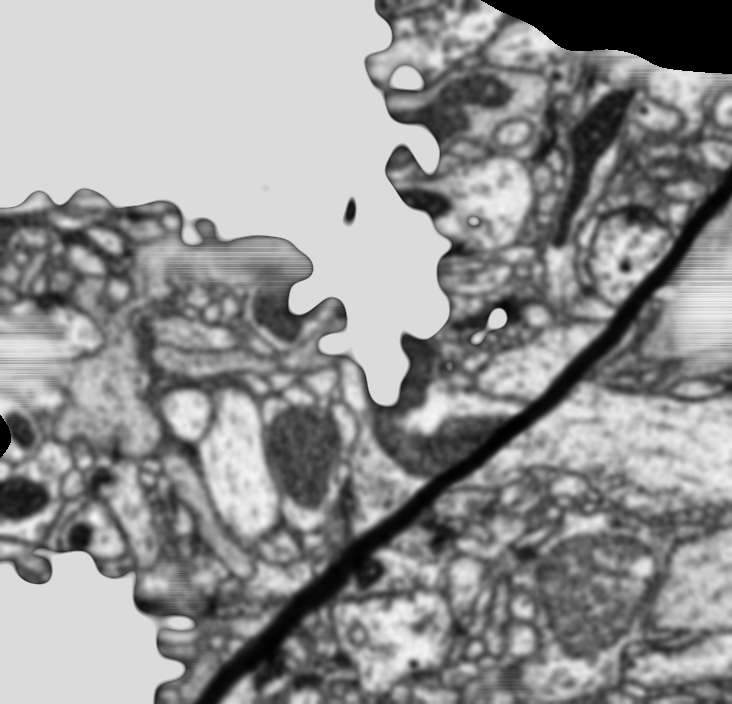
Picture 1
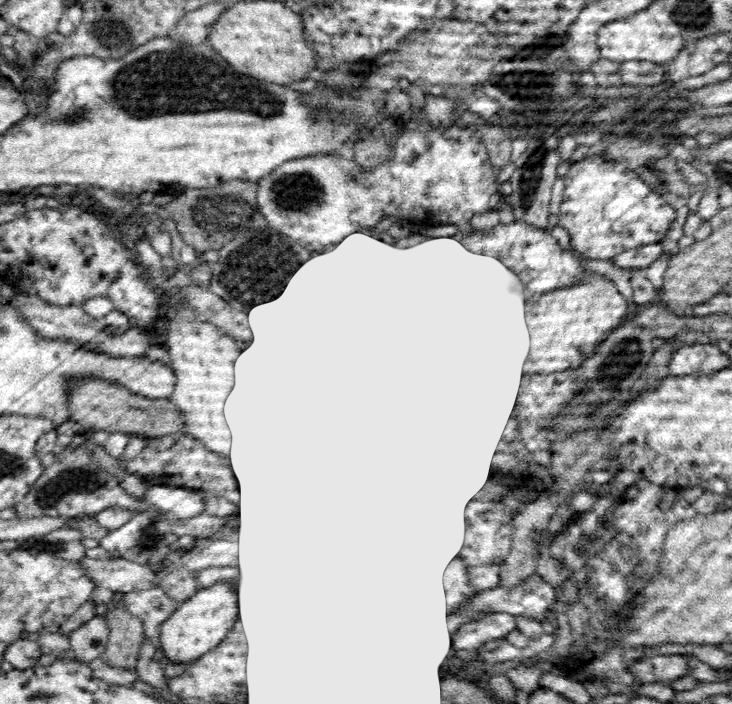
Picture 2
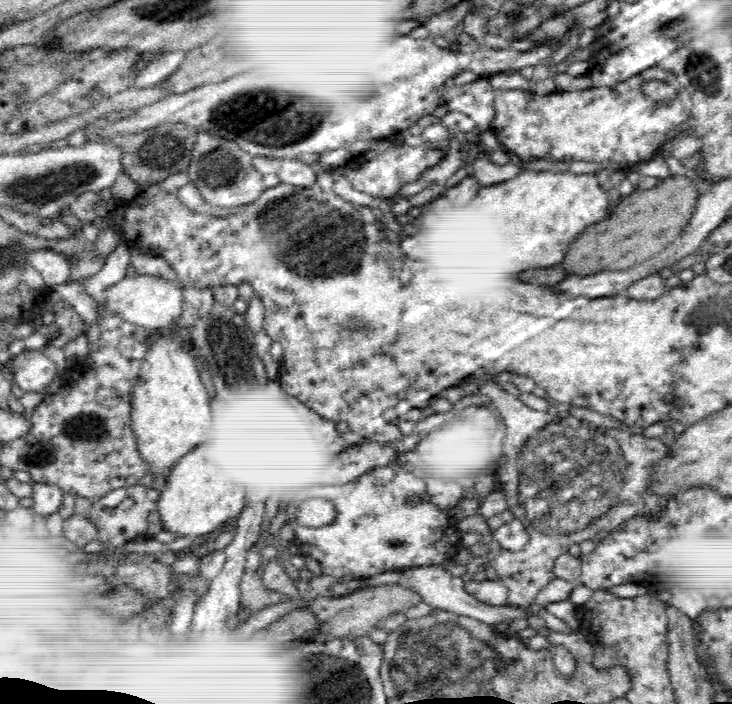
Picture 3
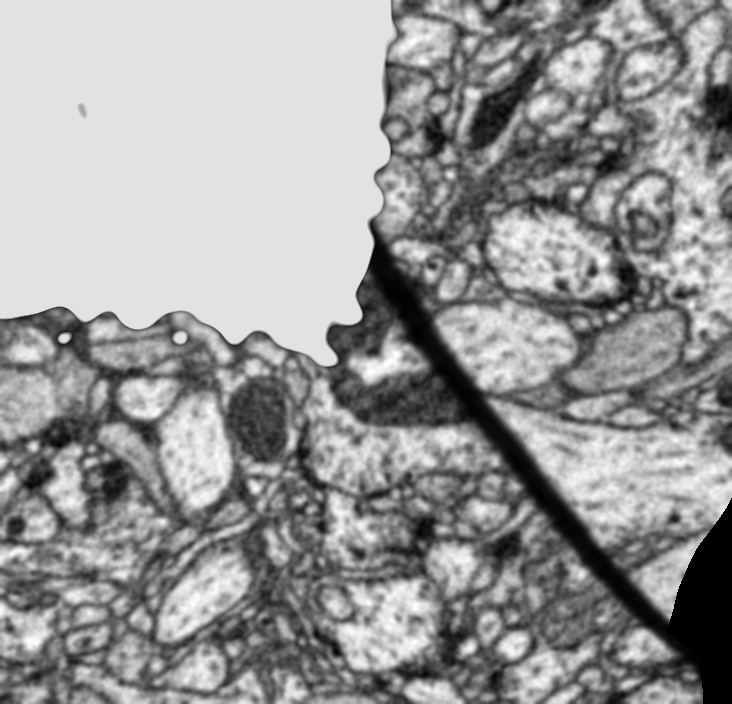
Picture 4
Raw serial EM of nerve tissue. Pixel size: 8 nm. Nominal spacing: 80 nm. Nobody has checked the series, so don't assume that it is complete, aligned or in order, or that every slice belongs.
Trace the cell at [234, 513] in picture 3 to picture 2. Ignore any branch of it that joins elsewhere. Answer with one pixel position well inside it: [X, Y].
[201, 623]

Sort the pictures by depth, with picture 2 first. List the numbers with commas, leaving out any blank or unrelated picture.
2, 1, 4, 3

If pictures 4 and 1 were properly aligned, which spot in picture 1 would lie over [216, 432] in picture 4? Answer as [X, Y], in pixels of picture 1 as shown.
[257, 470]

